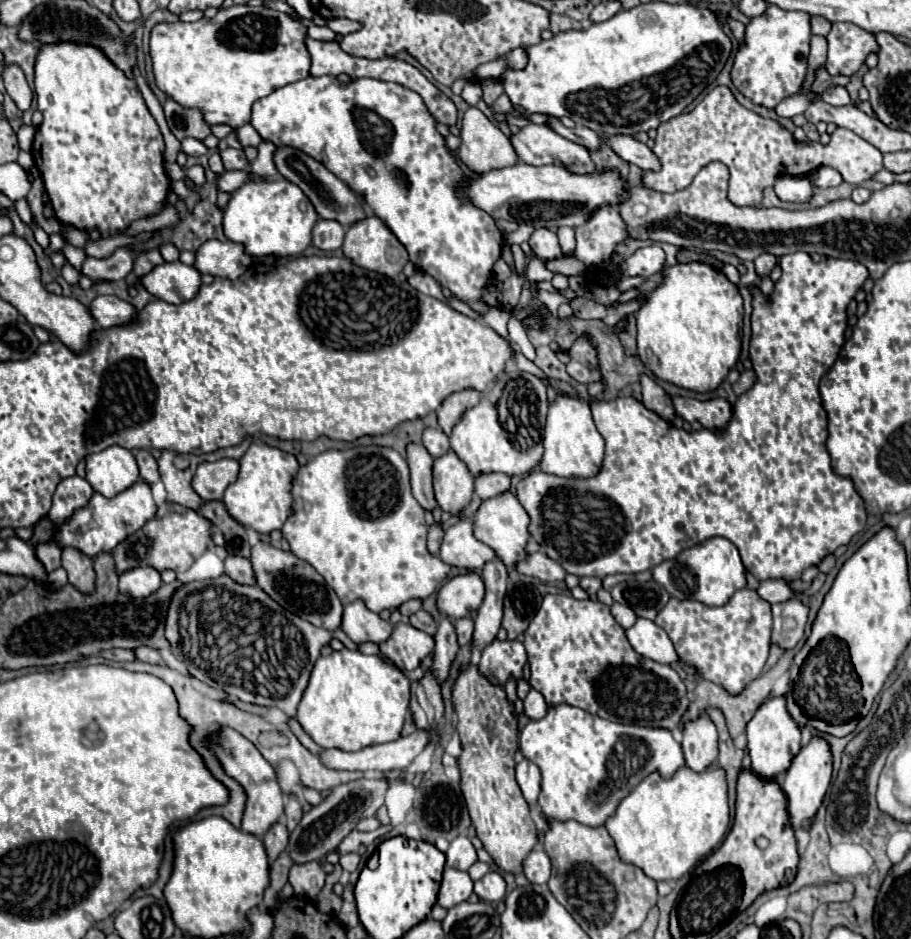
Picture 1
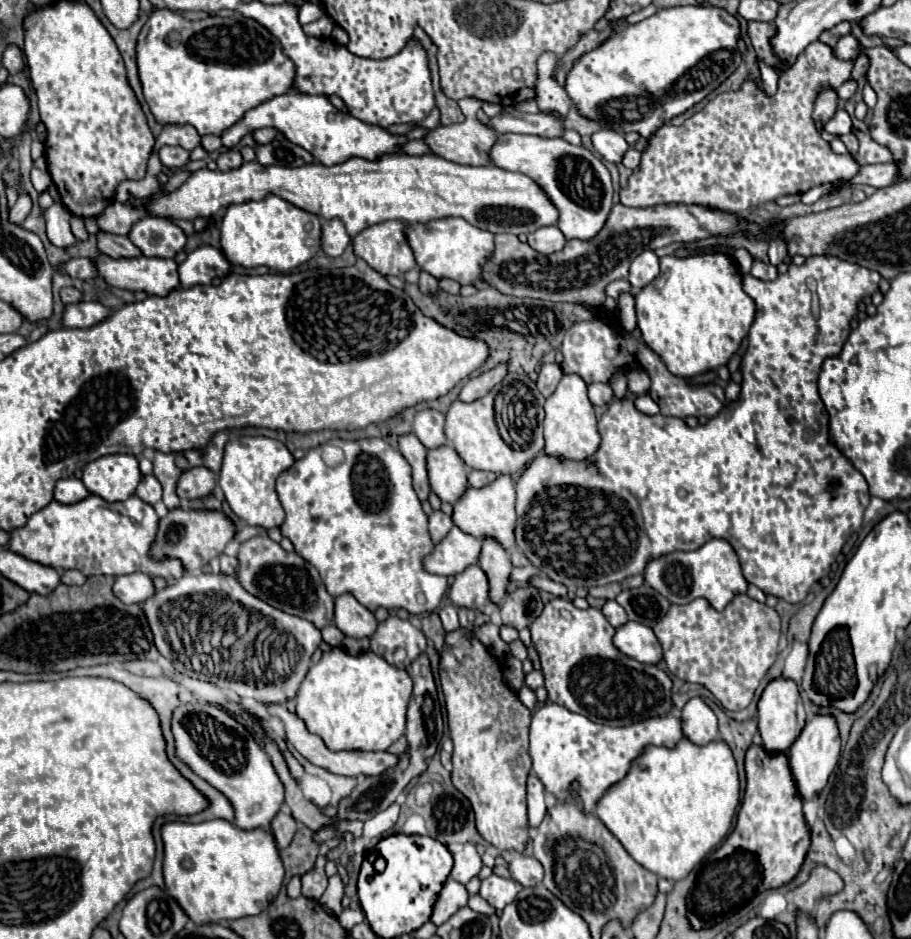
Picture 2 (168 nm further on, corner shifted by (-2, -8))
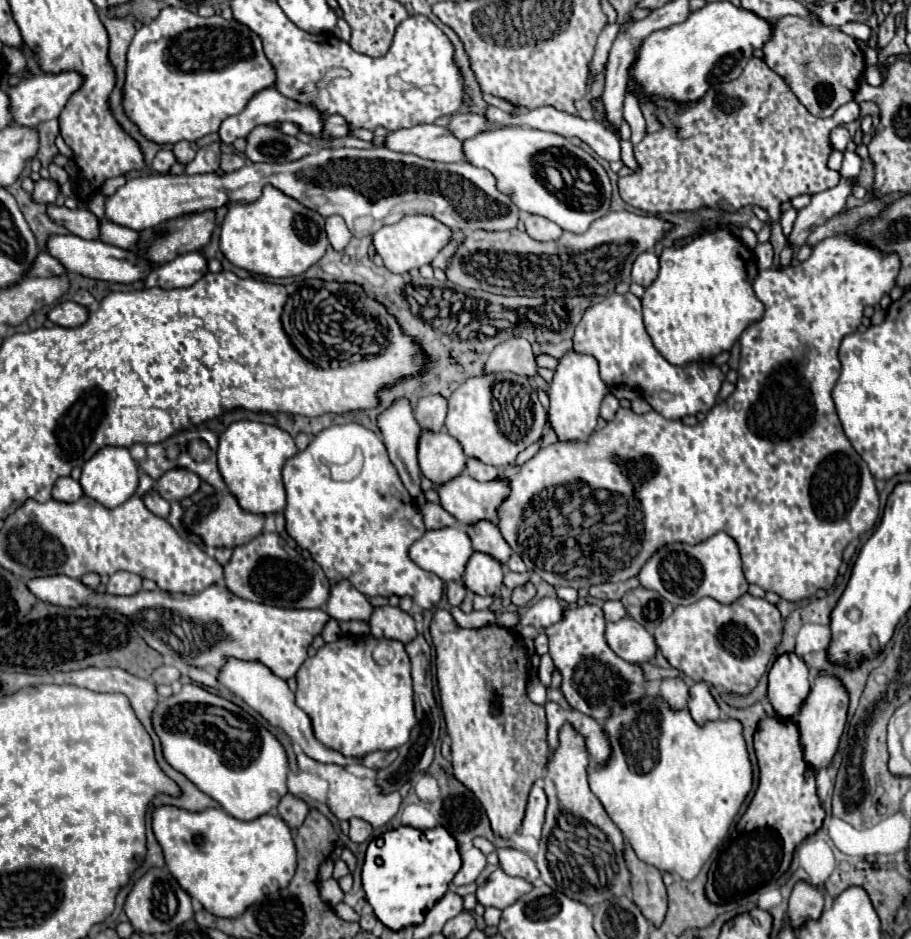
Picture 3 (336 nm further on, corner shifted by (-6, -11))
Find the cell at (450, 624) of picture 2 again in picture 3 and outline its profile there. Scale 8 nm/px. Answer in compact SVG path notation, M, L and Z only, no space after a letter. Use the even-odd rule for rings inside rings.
M448 582L446 584L446 596L448 596L450 606L460 606L460 602L466 596L466 588L460 582Z

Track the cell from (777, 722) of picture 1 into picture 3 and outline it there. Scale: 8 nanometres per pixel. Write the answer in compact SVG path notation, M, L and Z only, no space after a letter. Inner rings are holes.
M796 654L780 656L768 676L768 700L778 720L794 720L810 692L810 672Z

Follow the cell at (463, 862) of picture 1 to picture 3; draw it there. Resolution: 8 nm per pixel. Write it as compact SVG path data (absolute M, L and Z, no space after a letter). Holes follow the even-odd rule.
M464 844L460 846L460 856L462 856L462 868L460 872L454 876L454 884L456 886L464 886L464 884L472 884L478 874L484 870L486 866L486 856L474 848L472 844Z

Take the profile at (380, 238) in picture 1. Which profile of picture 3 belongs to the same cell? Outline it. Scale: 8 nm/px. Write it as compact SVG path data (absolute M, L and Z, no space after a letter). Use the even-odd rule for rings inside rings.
M404 216L400 222L380 228L374 234L372 242L384 266L390 272L404 274L404 272L410 272L412 268L422 268L424 264L430 264L432 258L440 252L440 248L446 246L450 236L452 236L452 230L442 222L434 220L432 216Z

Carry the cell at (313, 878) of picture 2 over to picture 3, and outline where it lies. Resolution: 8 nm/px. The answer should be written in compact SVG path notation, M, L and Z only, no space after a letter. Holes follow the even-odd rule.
M334 878L320 882L320 898L332 908L338 906L344 900L344 894L342 894L342 890L340 890L340 886L338 886L338 882Z

